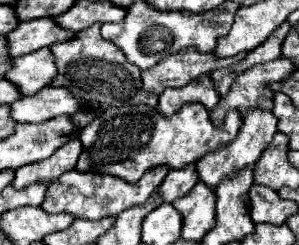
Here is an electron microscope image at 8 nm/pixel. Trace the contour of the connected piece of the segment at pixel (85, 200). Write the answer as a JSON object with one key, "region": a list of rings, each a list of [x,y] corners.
{"region":[[[155,167],[155,169],[147,171],[147,175],[143,175],[143,179],[135,185],[123,183],[121,179],[115,179],[111,175],[69,171],[69,173],[63,173],[57,181],[53,181],[47,187],[47,195],[45,195],[41,209],[47,213],[69,213],[75,219],[91,219],[91,221],[97,221],[103,217],[115,217],[129,207],[145,203],[149,199],[149,195],[153,195],[157,191],[157,187],[165,179],[167,171],[169,171],[169,167]]]}

